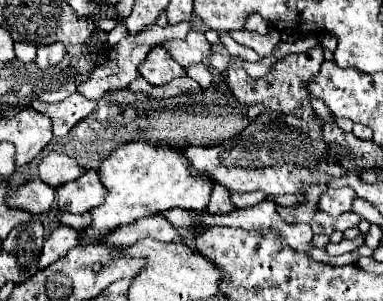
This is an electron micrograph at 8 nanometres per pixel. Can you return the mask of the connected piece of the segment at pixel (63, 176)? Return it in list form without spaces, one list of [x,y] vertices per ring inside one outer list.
[[[58,152],[46,154],[38,168],[40,168],[40,178],[52,188],[60,186],[62,182],[70,182],[84,172],[74,158],[66,154],[58,154]]]

